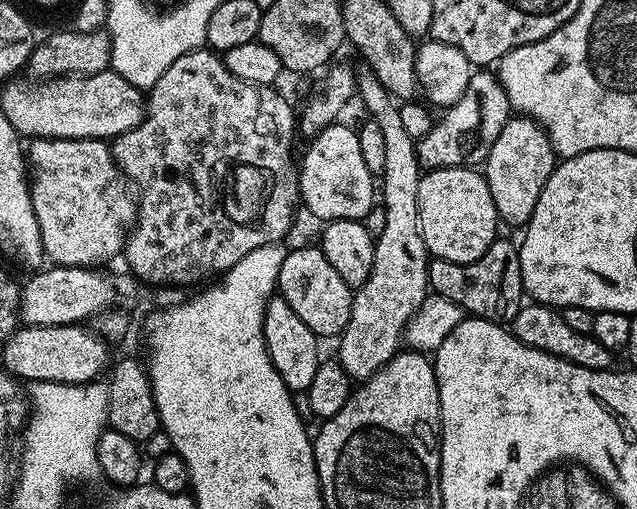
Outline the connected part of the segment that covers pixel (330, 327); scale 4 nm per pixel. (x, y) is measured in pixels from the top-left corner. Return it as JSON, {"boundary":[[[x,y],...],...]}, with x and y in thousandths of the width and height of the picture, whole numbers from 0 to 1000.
{"boundary":[[[499,485],[490,489],[452,489],[449,509],[443,509],[443,532],[433,550],[438,582],[455,595],[455,603],[493,650],[498,664],[532,664],[540,652],[543,635],[549,627],[554,562],[546,560],[524,525],[518,525],[518,509],[512,509],[509,495]]]}

